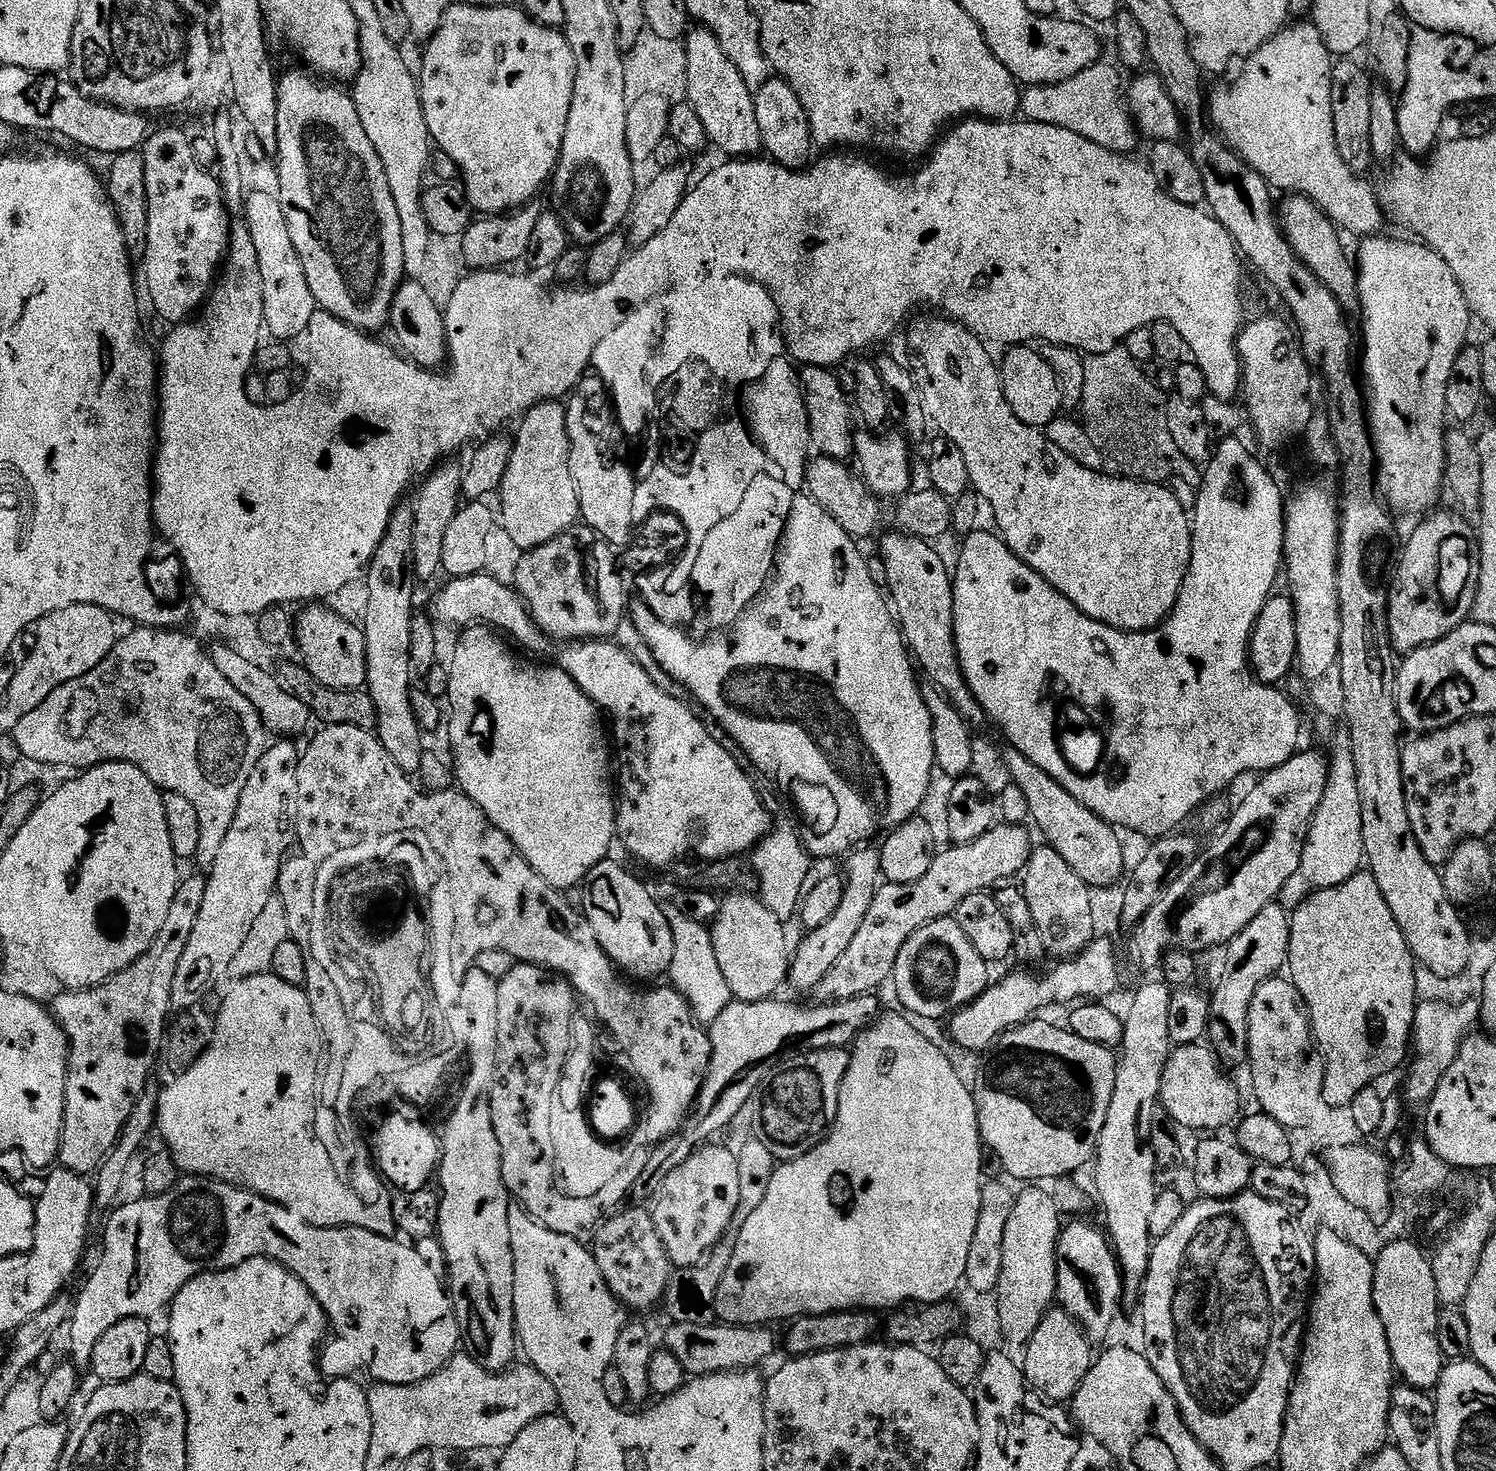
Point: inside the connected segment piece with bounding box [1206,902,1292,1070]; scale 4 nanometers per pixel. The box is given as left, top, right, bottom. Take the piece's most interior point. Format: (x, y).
(1253, 957)

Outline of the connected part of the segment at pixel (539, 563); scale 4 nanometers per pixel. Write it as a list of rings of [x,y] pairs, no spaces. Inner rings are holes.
[[[576,526],[558,538],[537,548],[527,549],[516,564],[515,591],[524,601],[545,637],[553,636],[562,642],[587,642],[615,637],[618,626],[625,620],[624,580],[616,569],[613,545],[608,544],[597,532],[587,526]]]

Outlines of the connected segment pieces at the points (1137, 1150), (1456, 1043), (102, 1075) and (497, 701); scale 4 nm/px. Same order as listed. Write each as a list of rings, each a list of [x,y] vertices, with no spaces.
[[[1159,983],[1142,985],[1133,994],[1132,1005],[1123,1017],[1124,1053],[1121,1051],[1118,1056],[1114,1098],[1110,1098],[1106,1126],[1102,1126],[1094,1157],[1096,1192],[1108,1219],[1106,1232],[1120,1265],[1125,1297],[1141,1295],[1154,1243],[1150,1232],[1150,1214],[1153,1213],[1158,1193],[1158,1169],[1146,1134],[1152,1125],[1152,1113],[1158,1107],[1160,1079],[1174,1047],[1170,1038],[1172,992],[1167,983]]]
[[[1479,999],[1464,1000],[1461,1004],[1439,1004],[1436,1000],[1417,1003],[1416,1017],[1412,1023],[1410,1041],[1410,1063],[1408,1077],[1404,1080],[1404,1096],[1412,1104],[1427,1105],[1432,1099],[1438,1082],[1442,1082],[1444,1072],[1454,1066],[1458,1050],[1464,1045],[1464,1037],[1473,1031],[1480,1020]]]
[[[207,879],[187,880],[177,887],[174,902],[170,902],[166,926],[162,926],[158,938],[154,938],[150,950],[142,954],[138,962],[96,988],[61,991],[61,996],[50,1004],[51,1015],[56,1017],[57,1024],[68,1038],[64,1129],[60,1135],[58,1160],[72,1172],[89,1174],[88,1172],[95,1173],[99,1169],[107,1160],[108,1153],[116,1147],[116,1141],[120,1139],[120,1132],[126,1126],[134,1106],[149,1087],[170,1021],[174,974],[178,974],[178,962],[186,950],[186,942],[190,942],[194,922],[198,922],[202,898],[206,898]]]
[[[468,626],[461,632],[464,633],[461,634],[460,641],[457,642],[456,649],[454,649],[452,652],[452,673],[450,673],[448,676],[448,704],[446,700],[447,711],[448,708],[450,711],[452,711],[449,716],[448,713],[446,716],[446,728],[448,724],[448,740],[450,743],[452,743],[452,756],[450,755],[450,760],[454,765],[454,778],[458,783],[459,791],[463,792],[465,796],[469,796],[469,798],[472,799],[472,801],[476,803],[476,805],[479,806],[480,809],[482,809],[483,812],[485,812],[485,814],[490,818],[490,822],[494,822],[494,826],[498,826],[498,830],[502,830],[502,834],[506,834],[510,838],[510,842],[514,842],[514,846],[518,851],[520,851],[522,858],[526,858],[526,862],[530,862],[532,869],[534,869],[535,872],[540,875],[541,878],[543,878],[543,880],[549,884],[549,886],[551,886],[551,888],[557,890],[569,890],[568,888],[574,887],[575,884],[581,883],[580,885],[583,885],[588,879],[590,870],[594,870],[594,866],[598,866],[598,862],[609,859],[611,852],[608,851],[610,851],[612,848],[612,840],[614,844],[614,841],[617,839],[616,805],[618,800],[614,795],[614,756],[610,751],[609,741],[606,739],[606,724],[602,719],[601,709],[596,707],[596,703],[592,701],[582,689],[579,688],[574,678],[565,672],[564,669],[559,666],[553,666],[553,668],[543,668],[543,666],[540,664],[531,664],[530,661],[523,660],[523,658],[520,656],[515,656],[515,654],[512,653],[511,650],[499,640],[501,637],[497,635],[497,633],[493,631],[491,627]]]

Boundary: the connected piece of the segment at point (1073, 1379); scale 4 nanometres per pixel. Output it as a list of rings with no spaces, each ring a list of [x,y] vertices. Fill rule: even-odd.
[[[1049,1310],[1042,1318],[1038,1330],[1028,1339],[1022,1371],[1025,1381],[1035,1392],[1040,1393],[1049,1402],[1068,1402],[1080,1388],[1082,1378],[1094,1363],[1093,1345],[1079,1322],[1070,1313],[1063,1310]]]

